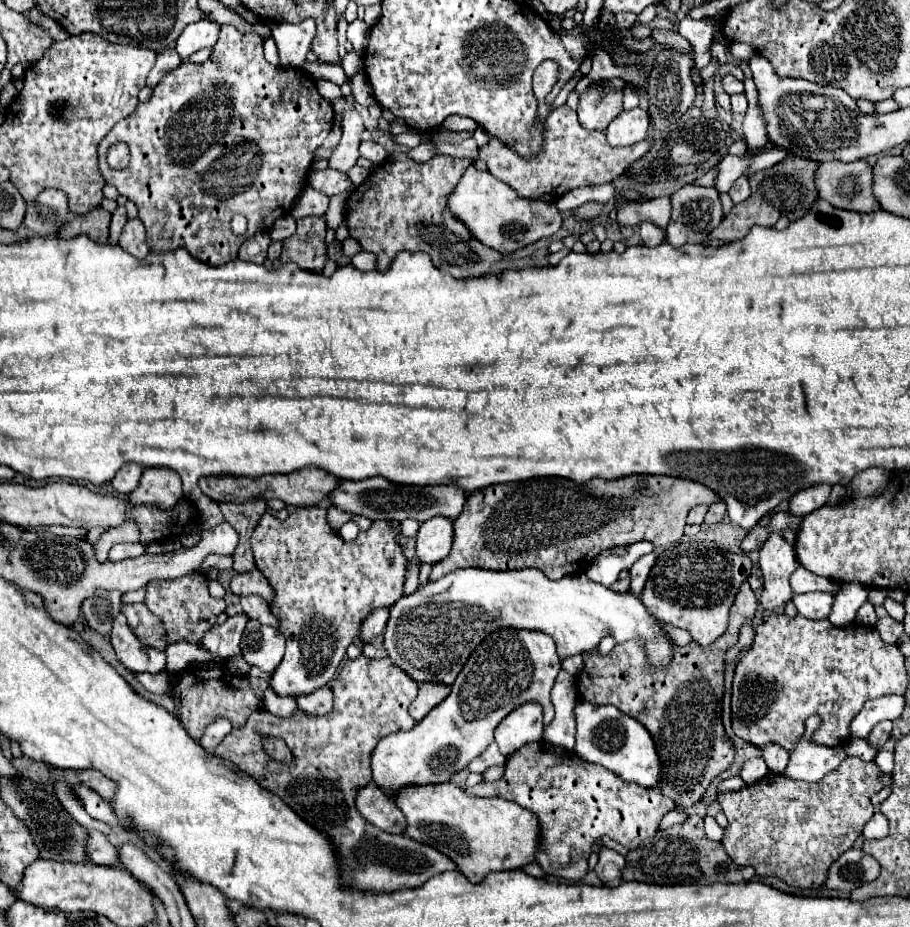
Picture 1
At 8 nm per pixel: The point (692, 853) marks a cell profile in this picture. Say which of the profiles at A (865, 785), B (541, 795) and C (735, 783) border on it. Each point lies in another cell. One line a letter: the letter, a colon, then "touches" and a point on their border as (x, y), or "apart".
A: touches (733, 861)
B: touches (644, 839)
C: apart

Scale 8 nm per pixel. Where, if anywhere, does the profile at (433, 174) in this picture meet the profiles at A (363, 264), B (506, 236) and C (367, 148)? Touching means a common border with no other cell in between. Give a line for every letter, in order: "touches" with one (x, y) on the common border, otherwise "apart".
A: touches (373, 256)
B: touches (464, 223)
C: touches (383, 161)

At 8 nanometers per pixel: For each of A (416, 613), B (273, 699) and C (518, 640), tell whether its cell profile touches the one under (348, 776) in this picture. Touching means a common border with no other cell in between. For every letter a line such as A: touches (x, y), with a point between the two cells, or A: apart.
A: touches (402, 670)
B: touches (278, 715)
C: touches (379, 741)

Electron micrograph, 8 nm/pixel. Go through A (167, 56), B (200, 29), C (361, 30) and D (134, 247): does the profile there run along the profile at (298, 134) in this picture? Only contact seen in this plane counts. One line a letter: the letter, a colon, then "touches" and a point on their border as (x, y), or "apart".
A: touches (166, 74)
B: touches (217, 37)
C: apart
D: touches (145, 234)

